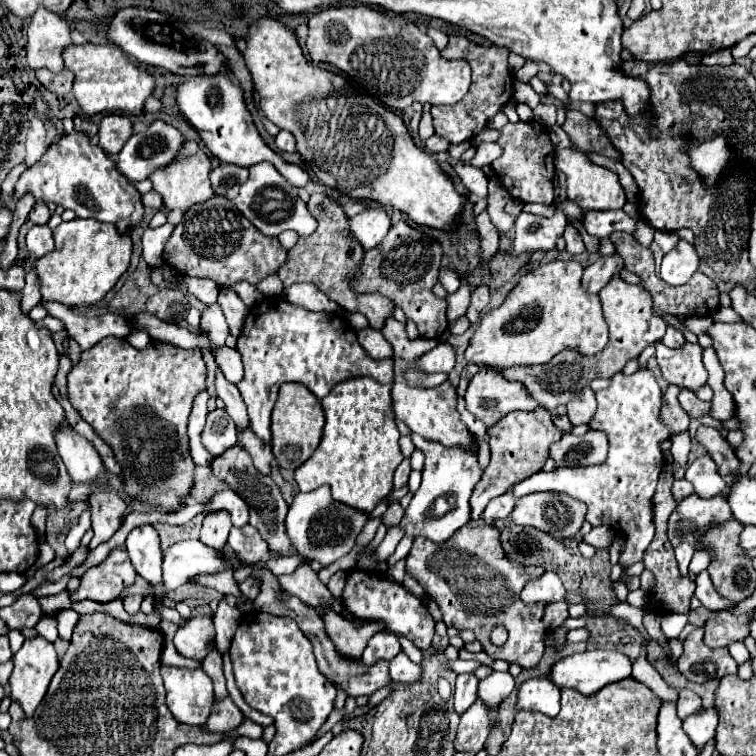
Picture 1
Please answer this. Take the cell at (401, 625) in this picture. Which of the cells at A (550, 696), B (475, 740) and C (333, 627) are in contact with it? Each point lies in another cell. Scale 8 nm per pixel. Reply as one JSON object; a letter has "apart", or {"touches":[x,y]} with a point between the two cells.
{"A":"apart","B":"apart","C":{"touches":[382,621]}}

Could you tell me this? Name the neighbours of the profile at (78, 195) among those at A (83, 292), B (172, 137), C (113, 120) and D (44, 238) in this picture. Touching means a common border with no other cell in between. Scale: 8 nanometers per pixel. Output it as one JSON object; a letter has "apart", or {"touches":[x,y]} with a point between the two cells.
{"A":{"touches":[104,222]},"B":{"touches":[123,175]},"C":{"touches":[102,148]},"D":"apart"}

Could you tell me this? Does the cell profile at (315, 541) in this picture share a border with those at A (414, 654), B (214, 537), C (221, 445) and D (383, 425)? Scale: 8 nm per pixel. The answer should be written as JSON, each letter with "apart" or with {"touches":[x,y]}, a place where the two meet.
{"A":"apart","B":"apart","C":"apart","D":{"touches":[334,497]}}

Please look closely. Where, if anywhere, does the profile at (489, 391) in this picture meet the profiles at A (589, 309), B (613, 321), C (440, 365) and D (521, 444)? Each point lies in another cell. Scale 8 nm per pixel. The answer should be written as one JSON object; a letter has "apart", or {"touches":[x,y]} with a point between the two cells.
{"A":{"touches":[491,368]},"B":{"touches":[521,384]},"C":"apart","D":{"touches":[510,412]}}

